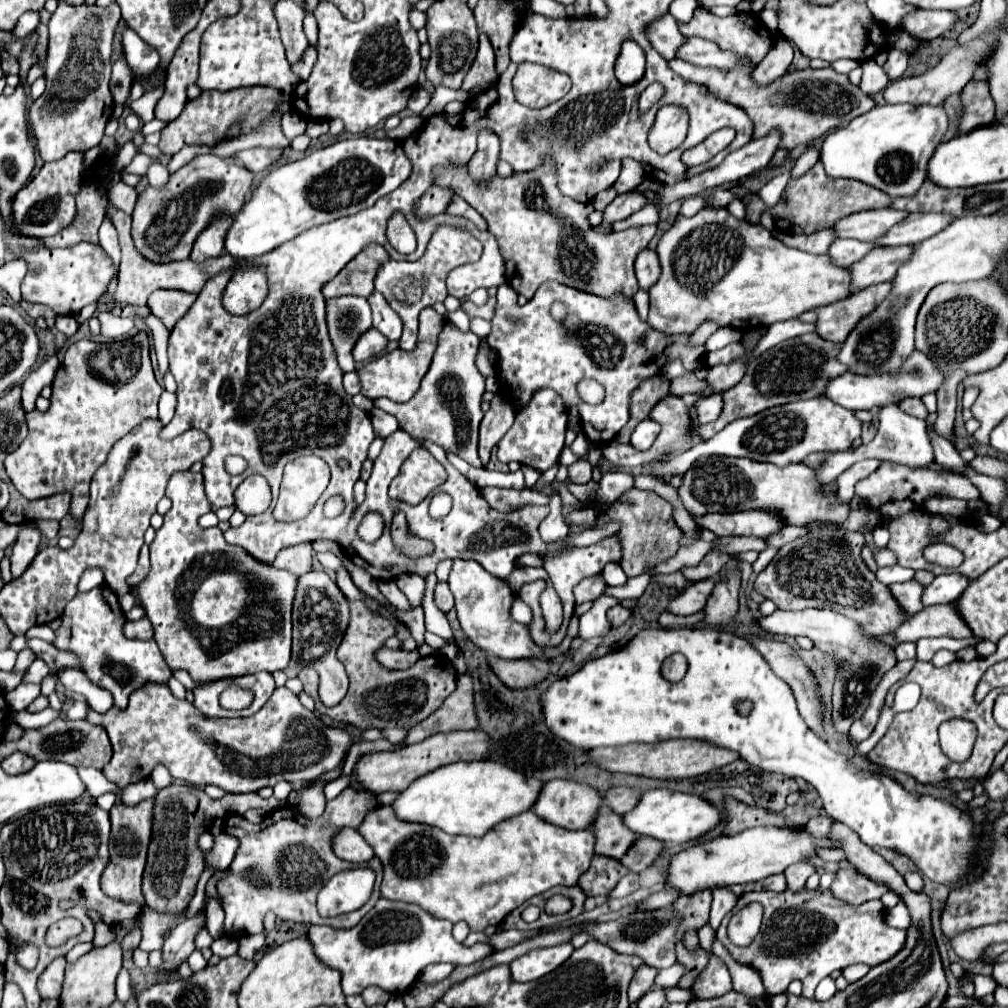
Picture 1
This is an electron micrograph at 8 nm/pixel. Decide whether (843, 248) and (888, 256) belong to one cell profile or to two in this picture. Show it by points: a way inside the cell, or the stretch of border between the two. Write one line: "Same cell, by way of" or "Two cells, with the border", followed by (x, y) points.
Two cells, with the border (848, 267), (861, 261), (872, 249), (875, 249), (875, 246)

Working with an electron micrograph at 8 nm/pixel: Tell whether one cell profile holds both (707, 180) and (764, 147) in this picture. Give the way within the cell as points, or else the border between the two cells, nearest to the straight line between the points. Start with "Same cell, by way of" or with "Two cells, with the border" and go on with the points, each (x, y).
Same cell, by way of (742, 170)

